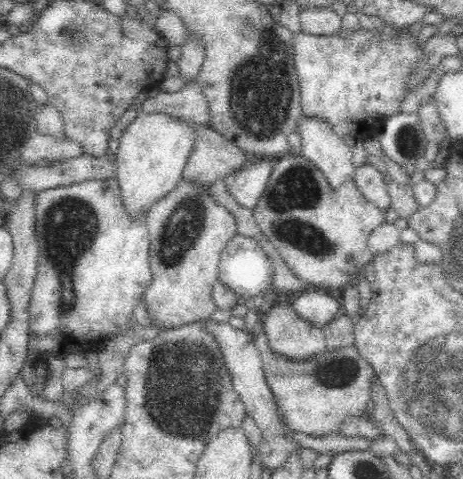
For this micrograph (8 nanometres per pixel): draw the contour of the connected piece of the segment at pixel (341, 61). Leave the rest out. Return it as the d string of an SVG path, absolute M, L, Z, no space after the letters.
M385 25L382 28L385 34L379 30L365 30L363 26L356 31L343 28L340 33L327 36L305 34L303 31L294 34L293 56L301 91L301 116L329 123L340 137L351 134L358 137L361 135L358 123L362 117L371 116L369 112L373 112L373 118L381 122L397 113L400 102L407 97L403 91L405 74L423 58L423 45L417 39L418 27L404 26L397 30L395 26Z

